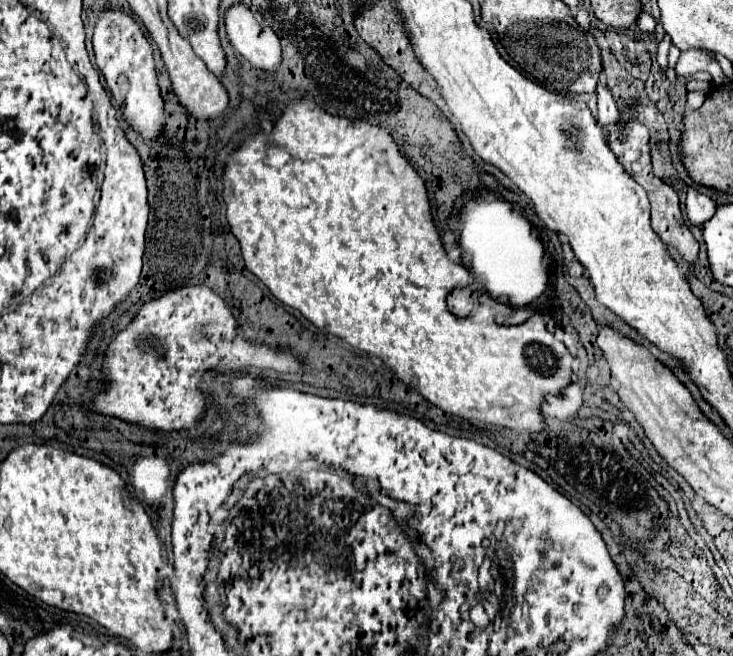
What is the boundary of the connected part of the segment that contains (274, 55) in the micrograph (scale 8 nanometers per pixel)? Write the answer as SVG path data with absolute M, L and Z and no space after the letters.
M231 4L225 12L225 30L229 44L255 68L275 70L279 66L281 44L261 12Z

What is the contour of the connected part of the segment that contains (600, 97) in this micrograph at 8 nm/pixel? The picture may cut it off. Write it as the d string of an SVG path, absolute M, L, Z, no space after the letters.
M601 70L599 84L597 84L597 114L599 114L599 124L603 126L603 130L607 130L609 124L613 124L613 122L619 120L615 98L613 98L611 90L605 86L605 80L607 80L607 76Z

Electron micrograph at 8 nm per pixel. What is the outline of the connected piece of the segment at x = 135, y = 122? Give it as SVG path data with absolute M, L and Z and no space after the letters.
M121 8L103 10L93 30L93 52L95 62L113 92L113 98L121 102L121 112L125 120L139 132L145 142L149 142L151 138L159 138L165 122L163 100L157 86L153 50L139 24Z

